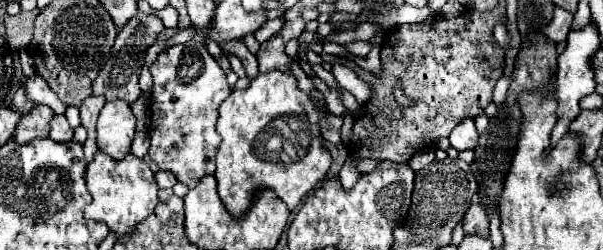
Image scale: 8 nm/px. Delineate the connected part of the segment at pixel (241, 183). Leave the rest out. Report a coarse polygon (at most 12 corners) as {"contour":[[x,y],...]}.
{"contour":[[267,72],[219,106],[217,192],[295,210],[333,158],[323,94]]}

